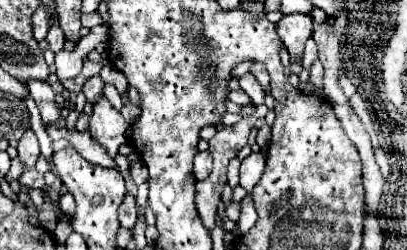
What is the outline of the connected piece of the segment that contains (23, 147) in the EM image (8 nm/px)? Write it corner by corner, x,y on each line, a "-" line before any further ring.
25,130
25,134
21,136
21,140
19,140
19,144
17,144
17,152
19,152
21,162
23,162
27,168
35,166
37,156
39,156
41,152
39,152
39,142
37,142
37,136
33,134
33,130

